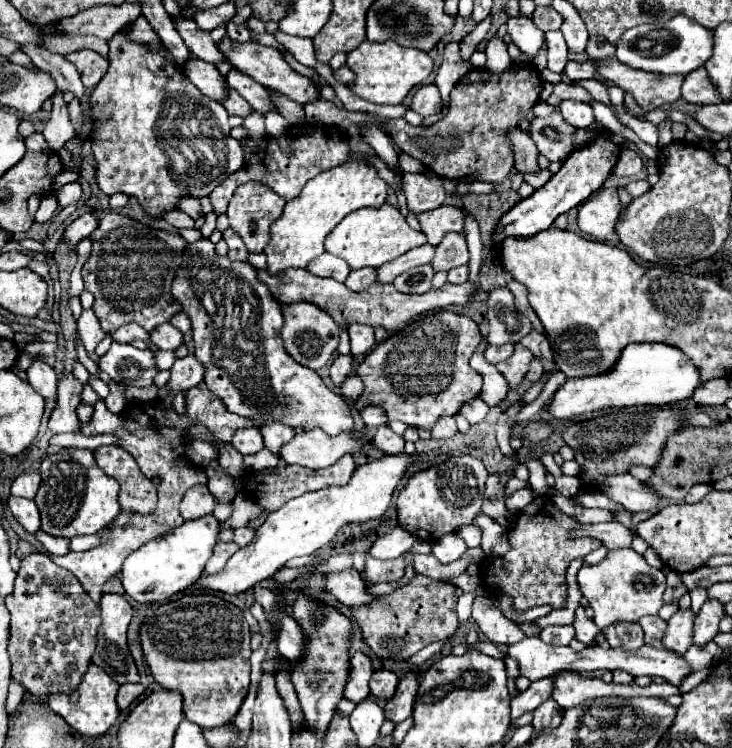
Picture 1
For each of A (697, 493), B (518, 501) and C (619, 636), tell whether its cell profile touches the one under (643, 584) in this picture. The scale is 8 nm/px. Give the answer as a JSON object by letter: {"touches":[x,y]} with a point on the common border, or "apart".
{"A":"apart","B":"apart","C":{"touches":[620,622]}}

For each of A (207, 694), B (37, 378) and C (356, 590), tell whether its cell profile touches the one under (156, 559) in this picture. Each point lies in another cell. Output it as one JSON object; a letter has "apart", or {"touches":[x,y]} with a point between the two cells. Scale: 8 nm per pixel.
{"A":{"touches":[170,599]},"B":"apart","C":"apart"}

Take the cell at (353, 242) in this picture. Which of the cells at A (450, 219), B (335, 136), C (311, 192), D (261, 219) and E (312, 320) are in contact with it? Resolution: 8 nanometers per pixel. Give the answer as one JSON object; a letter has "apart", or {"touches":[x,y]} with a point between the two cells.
{"A":{"touches":[425,235]},"B":"apart","C":{"touches":[346,216]},"D":"apart","E":"apart"}

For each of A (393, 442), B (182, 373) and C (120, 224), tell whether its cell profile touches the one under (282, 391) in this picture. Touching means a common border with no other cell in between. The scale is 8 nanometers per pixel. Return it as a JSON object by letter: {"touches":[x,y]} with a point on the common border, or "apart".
{"A":"apart","B":{"touches":[203,366]},"C":{"touches":[175,277]}}

